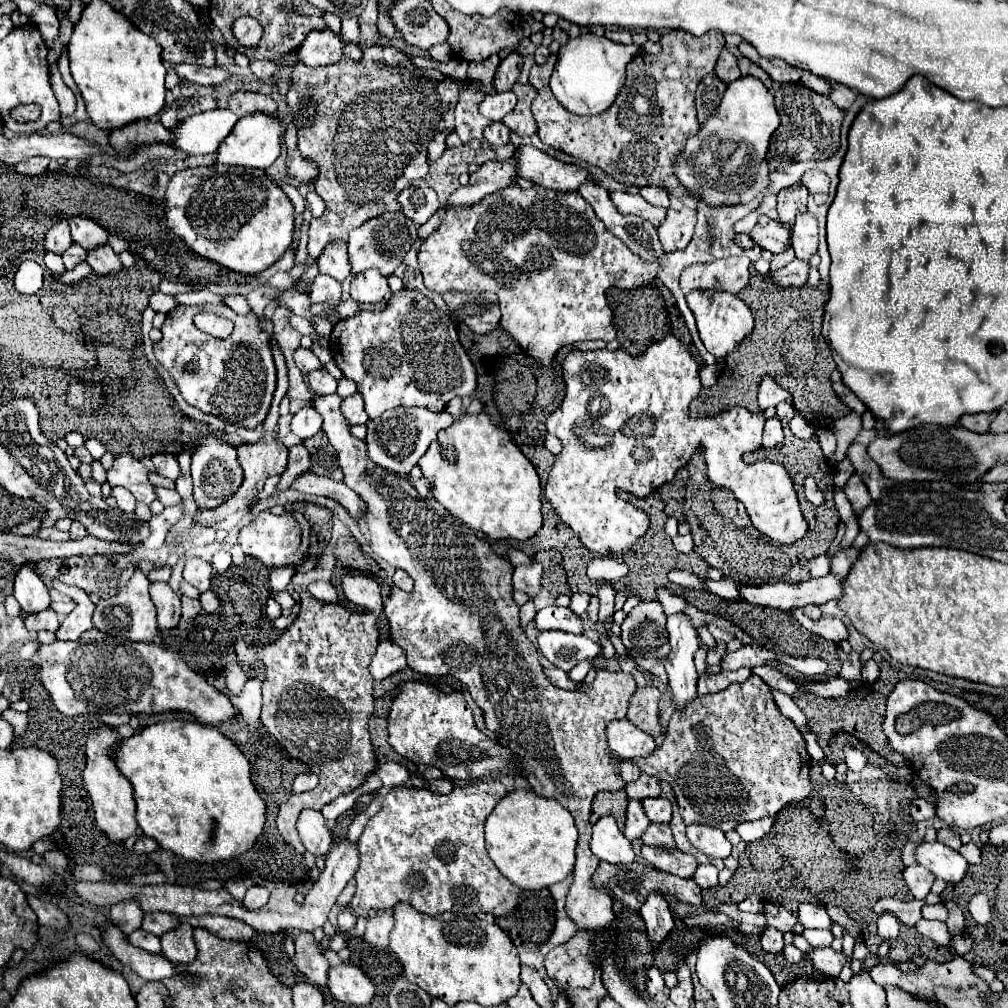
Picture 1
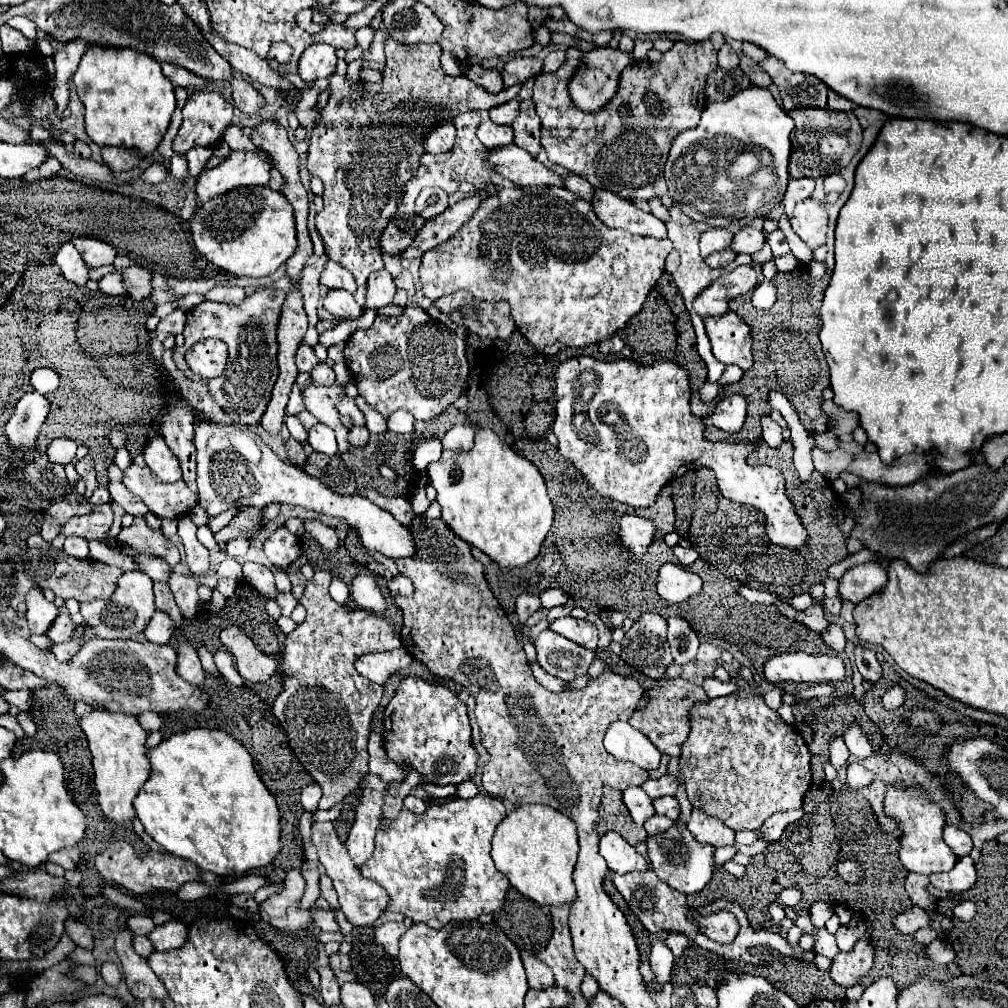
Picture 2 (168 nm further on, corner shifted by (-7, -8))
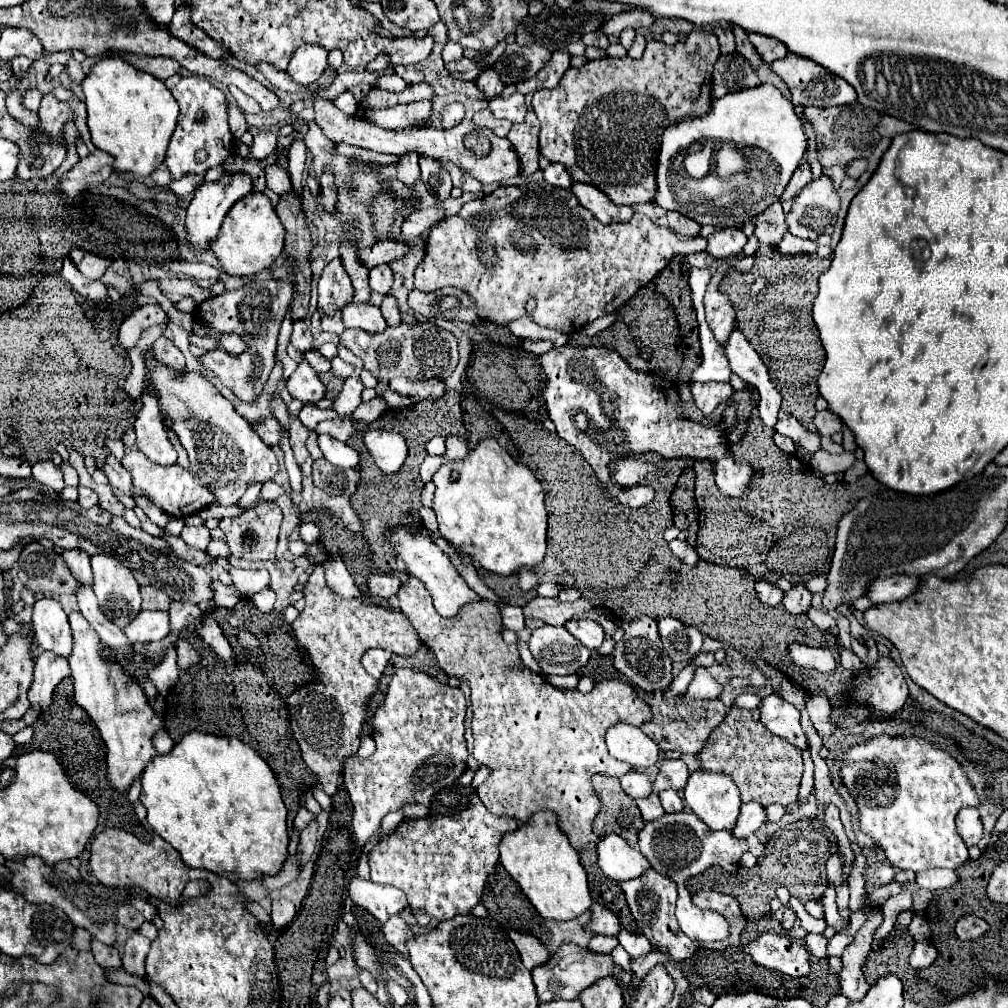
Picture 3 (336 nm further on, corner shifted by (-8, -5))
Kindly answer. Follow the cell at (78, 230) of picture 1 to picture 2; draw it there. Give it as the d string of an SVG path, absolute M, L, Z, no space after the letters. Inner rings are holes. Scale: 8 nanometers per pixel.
M78 236L72 240L72 244L78 248L78 252L82 254L84 262L90 268L98 268L98 266L106 266L112 264L112 260L116 258L116 250L96 238L88 238L88 236Z

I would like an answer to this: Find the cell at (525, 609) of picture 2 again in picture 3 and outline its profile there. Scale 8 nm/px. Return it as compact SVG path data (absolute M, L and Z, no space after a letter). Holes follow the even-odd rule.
M505 605L501 611L501 629L509 629L509 631L515 631L519 633L523 627L525 627L525 621L523 621L523 611L521 607L513 607L513 605Z

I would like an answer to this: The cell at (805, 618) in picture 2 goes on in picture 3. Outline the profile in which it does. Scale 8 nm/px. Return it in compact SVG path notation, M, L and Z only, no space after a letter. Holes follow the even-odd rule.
M793 585L785 595L783 595L783 607L793 613L801 615L811 607L811 593L805 589L805 585Z

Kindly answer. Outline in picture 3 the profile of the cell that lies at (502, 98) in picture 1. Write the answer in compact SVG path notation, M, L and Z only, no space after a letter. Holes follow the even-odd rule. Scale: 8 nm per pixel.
M513 93L509 97L495 97L493 101L489 101L489 109L495 117L507 119L511 123L523 123L527 115L525 97L519 93Z

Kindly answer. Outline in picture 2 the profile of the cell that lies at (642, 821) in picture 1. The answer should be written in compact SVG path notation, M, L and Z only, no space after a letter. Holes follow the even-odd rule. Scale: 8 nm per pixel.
M628 788L624 792L624 804L630 810L630 814L638 826L642 826L648 818L652 818L652 814L656 814L652 800L648 798L648 794L642 788Z

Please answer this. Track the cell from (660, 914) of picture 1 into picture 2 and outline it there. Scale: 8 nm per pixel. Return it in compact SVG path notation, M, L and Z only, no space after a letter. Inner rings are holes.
M656 940L652 942L652 952L650 952L650 966L656 974L654 980L654 990L660 990L662 984L666 984L670 980L670 972L674 966L674 954L672 950L666 946L664 940Z

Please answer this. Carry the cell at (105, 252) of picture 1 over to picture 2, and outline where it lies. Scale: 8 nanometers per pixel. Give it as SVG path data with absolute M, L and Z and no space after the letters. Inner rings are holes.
M128 266L128 268L122 268L118 272L122 276L122 284L124 284L124 288L126 288L130 298L144 300L144 298L148 298L152 294L152 286L150 286L152 274L146 268Z

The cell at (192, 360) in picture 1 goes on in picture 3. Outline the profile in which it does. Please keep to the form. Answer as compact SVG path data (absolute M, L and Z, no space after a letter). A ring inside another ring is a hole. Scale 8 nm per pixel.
M269 279L269 281L249 281L237 291L223 291L221 295L205 301L205 305L197 307L197 315L203 325L215 327L225 333L239 333L247 343L247 351L233 357L227 355L221 345L217 343L215 351L207 351L201 361L207 369L211 369L223 385L227 385L237 397L243 401L255 401L261 393L273 365L275 365L275 351L277 351L277 335L281 321L291 305L293 299L293 283L283 279Z

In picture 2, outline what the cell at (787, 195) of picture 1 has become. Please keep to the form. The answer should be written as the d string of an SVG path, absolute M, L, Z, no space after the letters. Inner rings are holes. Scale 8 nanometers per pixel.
M812 178L790 180L788 190L786 190L786 194L784 194L784 208L786 208L786 214L792 216L794 206L796 206L798 202L804 202L804 200L812 198L812 192L814 192L814 180L812 180Z

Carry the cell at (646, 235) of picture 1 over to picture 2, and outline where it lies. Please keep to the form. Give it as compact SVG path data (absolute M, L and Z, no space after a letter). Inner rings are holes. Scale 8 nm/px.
M568 176L564 180L564 188L568 188L570 192L574 192L576 196L580 196L580 198L584 198L588 202L594 198L594 186L588 180L580 178L580 176Z

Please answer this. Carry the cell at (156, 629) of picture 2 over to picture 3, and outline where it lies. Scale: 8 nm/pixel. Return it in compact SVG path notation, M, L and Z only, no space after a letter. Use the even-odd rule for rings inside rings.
M141 611L123 631L129 637L129 641L133 641L133 643L161 641L169 633L169 613Z

